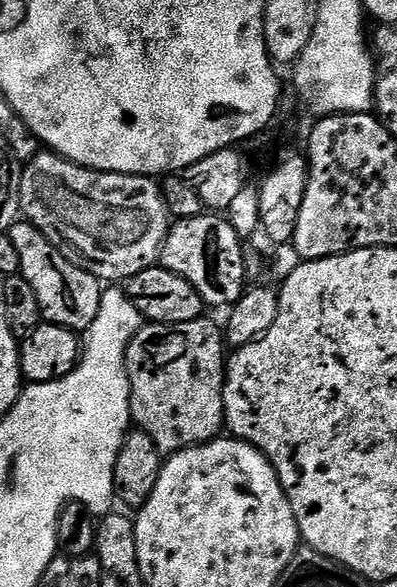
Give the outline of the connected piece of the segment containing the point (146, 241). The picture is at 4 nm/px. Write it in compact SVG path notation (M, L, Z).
M38 152L21 167L20 214L32 223L76 268L88 272L103 284L122 284L127 278L159 265L162 246L172 219L161 185L153 177L140 174L109 174L77 166L53 152Z

